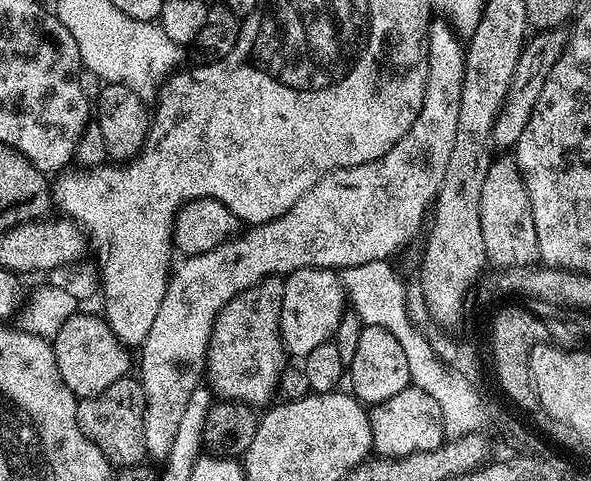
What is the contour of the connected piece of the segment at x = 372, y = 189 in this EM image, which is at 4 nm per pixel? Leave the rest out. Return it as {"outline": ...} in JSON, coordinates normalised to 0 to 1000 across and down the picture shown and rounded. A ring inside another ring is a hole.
{"outline":[[[731,40],[723,56],[723,168],[712,229],[699,262],[692,262],[685,287],[679,287],[665,312],[623,341],[572,349],[550,362],[536,387],[523,393],[487,441],[469,455],[457,457],[453,466],[420,472],[418,484],[413,480],[338,532],[305,538],[305,549],[294,551],[272,644],[266,644],[266,661],[259,661],[259,678],[252,678],[252,694],[240,711],[242,742],[232,748],[232,782],[249,830],[245,927],[254,954],[264,960],[283,954],[293,929],[293,909],[299,902],[299,886],[306,879],[306,861],[320,836],[320,819],[327,819],[327,811],[338,805],[345,788],[364,663],[396,615],[421,603],[421,595],[442,586],[452,574],[491,570],[511,557],[579,561],[611,553],[618,545],[660,543],[667,524],[679,522],[707,486],[714,466],[717,472],[736,405],[743,401],[746,370],[753,370],[753,345],[760,345],[766,293],[773,289],[773,237],[780,229],[787,154],[785,85],[755,40],[745,40]]]}

